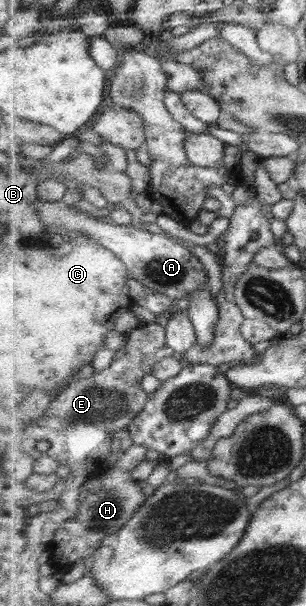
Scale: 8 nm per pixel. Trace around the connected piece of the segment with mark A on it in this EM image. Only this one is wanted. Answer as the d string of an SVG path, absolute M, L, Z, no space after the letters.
M37 199L34 206L40 214L40 219L48 228L66 228L86 234L101 242L109 250L113 250L119 258L126 263L133 278L140 280L145 286L156 290L156 293L166 294L173 301L179 298L190 300L195 292L202 289L207 282L207 271L201 260L193 255L189 248L182 246L161 233L153 233L146 228L135 228L131 225L121 225L110 222L109 219L100 218L98 215L89 215L79 210L75 205L67 205L63 201L49 202Z

